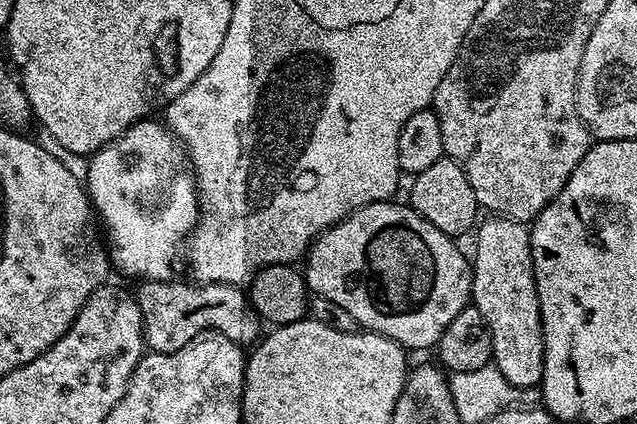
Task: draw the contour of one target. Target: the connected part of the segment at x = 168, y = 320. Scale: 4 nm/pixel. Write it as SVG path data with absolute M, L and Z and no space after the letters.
M151 279L142 282L141 288L136 288L135 294L143 323L145 345L149 351L175 353L192 343L194 339L209 332L226 335L231 341L242 345L253 345L258 342L259 316L249 306L246 292L240 286L229 283L198 285L193 281L177 282Z

